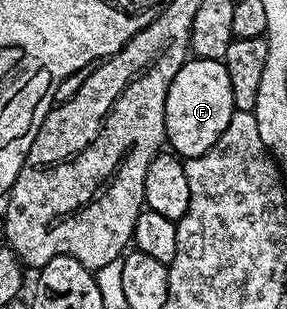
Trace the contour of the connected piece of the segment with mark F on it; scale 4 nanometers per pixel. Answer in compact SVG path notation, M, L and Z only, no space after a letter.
M187 58L180 73L172 77L172 85L168 85L168 101L164 101L164 125L169 150L183 160L208 153L224 129L228 129L228 121L232 121L234 112L232 81L228 81L225 62L221 59Z

